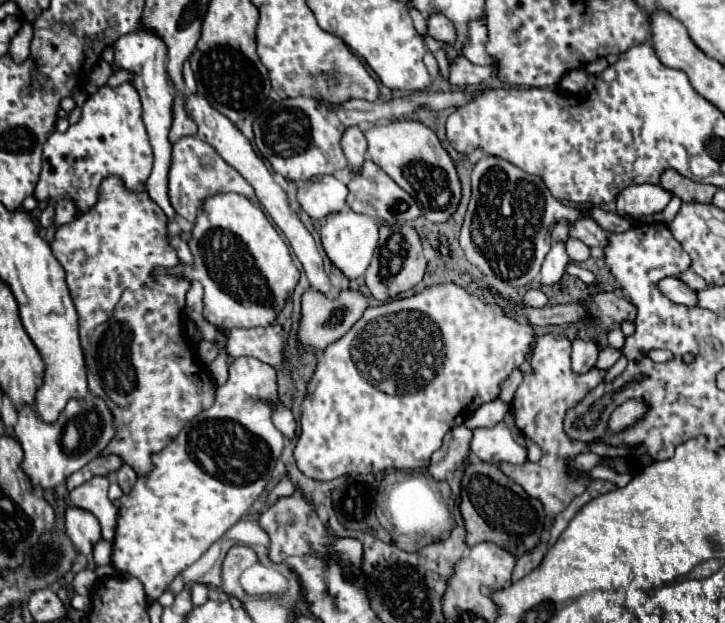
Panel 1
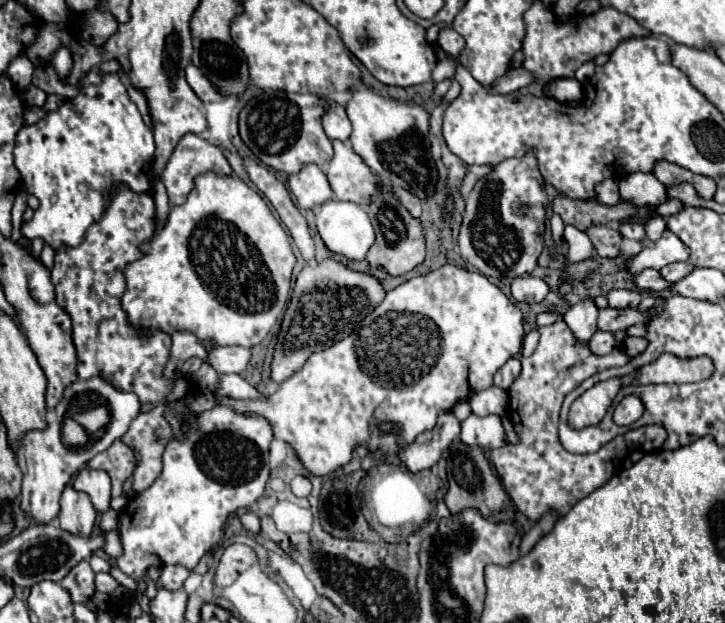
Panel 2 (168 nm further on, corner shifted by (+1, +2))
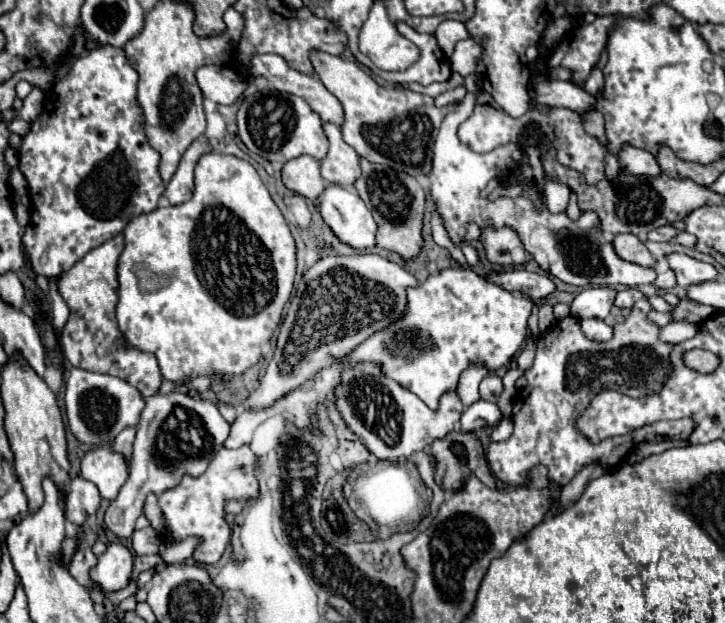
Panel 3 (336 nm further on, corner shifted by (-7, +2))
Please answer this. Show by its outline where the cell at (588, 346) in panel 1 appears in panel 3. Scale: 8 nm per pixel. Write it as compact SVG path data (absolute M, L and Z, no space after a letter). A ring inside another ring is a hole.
M586 288L582 290L574 302L572 302L572 316L582 320L582 318L606 318L612 304L616 298L616 290L614 288Z

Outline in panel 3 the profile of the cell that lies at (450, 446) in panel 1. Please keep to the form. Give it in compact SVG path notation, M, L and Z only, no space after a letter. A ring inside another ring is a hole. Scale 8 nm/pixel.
M360 362L342 372L342 380L334 390L334 404L346 426L380 460L410 458L414 452L428 450L434 440L454 430L464 410L456 392L444 392L438 408L430 410L416 394L388 378L380 364L372 362Z

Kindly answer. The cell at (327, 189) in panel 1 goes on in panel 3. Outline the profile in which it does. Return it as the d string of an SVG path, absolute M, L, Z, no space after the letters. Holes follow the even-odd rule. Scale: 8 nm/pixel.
M298 156L296 160L288 160L282 168L282 182L288 190L308 200L316 200L324 192L320 164L312 156Z

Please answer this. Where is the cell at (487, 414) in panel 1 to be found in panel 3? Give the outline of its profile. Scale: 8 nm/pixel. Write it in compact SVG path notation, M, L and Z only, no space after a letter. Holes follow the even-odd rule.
M488 374L484 380L480 382L479 394L484 400L496 400L502 392L502 380L496 374Z

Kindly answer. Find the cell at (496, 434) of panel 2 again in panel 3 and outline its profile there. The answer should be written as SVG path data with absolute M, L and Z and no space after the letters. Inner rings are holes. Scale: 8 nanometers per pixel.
M478 400L476 404L468 406L462 412L460 418L460 426L464 432L474 432L482 426L494 426L498 420L502 418L498 406L494 402L486 402L486 400Z

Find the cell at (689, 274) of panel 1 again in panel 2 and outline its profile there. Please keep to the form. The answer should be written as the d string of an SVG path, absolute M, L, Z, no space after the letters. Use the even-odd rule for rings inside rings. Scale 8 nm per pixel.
M674 262L674 264L664 266L664 268L660 270L660 274L662 274L668 282L676 284L676 282L682 280L684 276L688 276L688 272L692 272L692 270L694 270L694 266L688 264L688 262Z

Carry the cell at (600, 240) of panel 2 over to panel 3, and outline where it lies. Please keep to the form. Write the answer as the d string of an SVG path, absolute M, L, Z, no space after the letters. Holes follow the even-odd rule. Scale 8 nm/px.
M618 234L614 240L614 250L622 260L646 266L646 268L656 268L658 262L656 258L650 254L650 250L634 236L634 234Z

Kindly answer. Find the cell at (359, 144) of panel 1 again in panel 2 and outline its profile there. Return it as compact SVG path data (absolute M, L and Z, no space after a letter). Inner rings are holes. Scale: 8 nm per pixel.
M326 98L330 102L330 112L322 118L324 132L328 134L330 140L348 140L352 132L352 124L348 120L348 114L344 112L344 104L334 102L332 98Z

